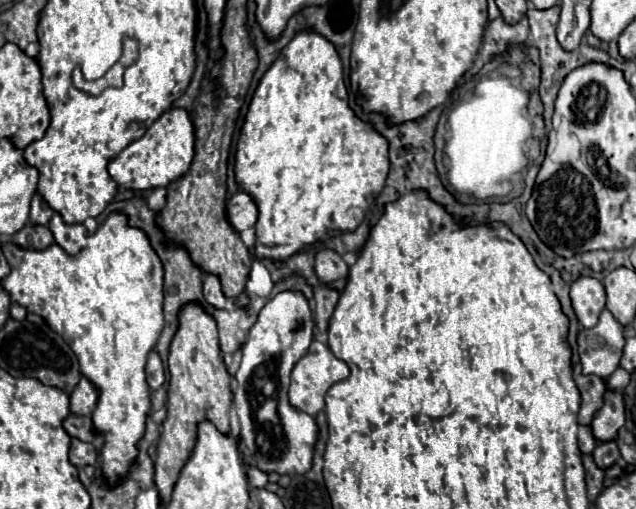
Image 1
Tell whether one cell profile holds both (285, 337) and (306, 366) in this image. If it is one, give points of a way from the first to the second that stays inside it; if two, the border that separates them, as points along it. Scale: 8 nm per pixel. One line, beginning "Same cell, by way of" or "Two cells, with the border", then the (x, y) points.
Two cells, with the border (314, 340), (311, 341), (306, 355), (303, 355), (294, 364), (290, 376), (288, 396), (293, 407), (315, 417)

